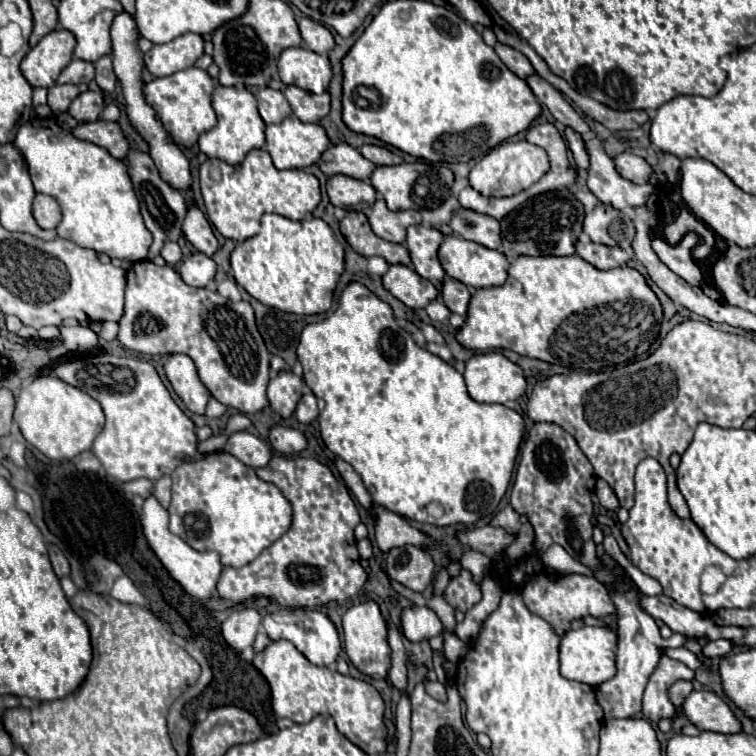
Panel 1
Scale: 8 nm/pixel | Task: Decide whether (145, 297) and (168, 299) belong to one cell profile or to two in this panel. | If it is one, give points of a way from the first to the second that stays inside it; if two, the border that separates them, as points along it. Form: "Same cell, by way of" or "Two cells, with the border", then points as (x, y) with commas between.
Same cell, by way of (156, 293)

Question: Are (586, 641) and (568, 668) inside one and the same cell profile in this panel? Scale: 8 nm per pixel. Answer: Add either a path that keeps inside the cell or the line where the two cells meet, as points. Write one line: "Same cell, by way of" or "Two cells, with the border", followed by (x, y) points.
Same cell, by way of (580, 661)

